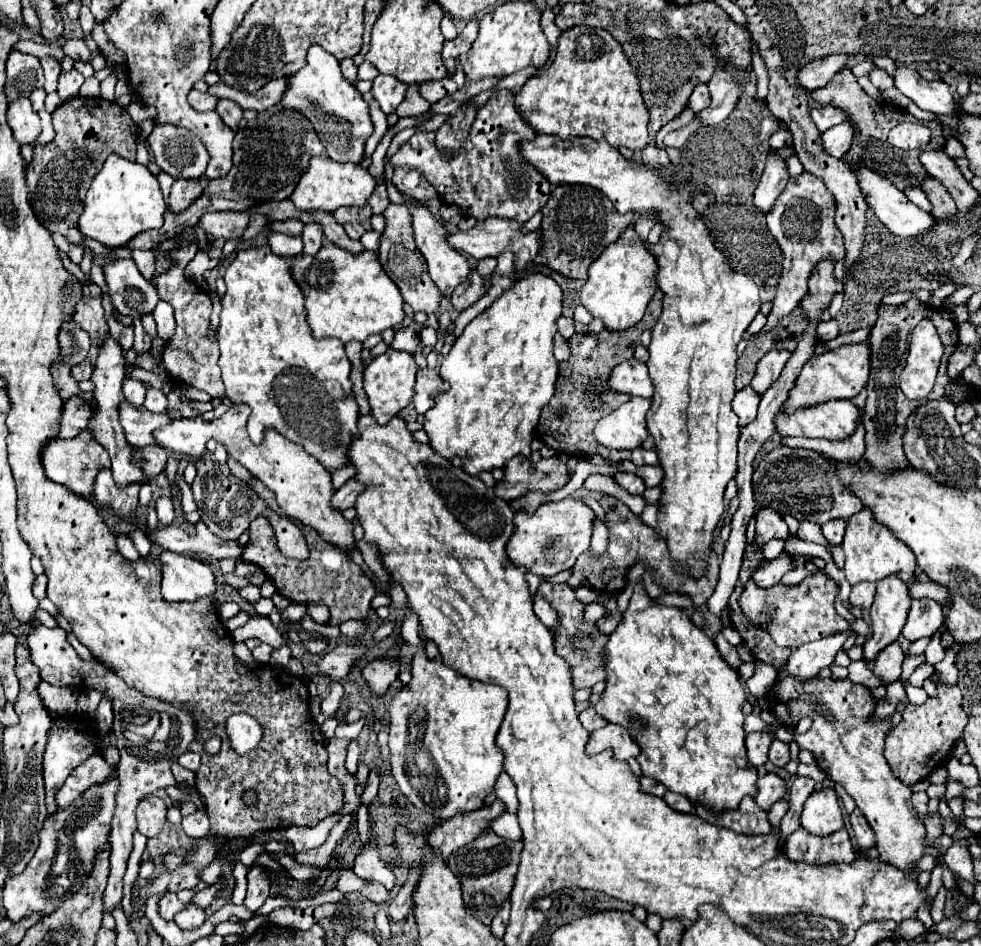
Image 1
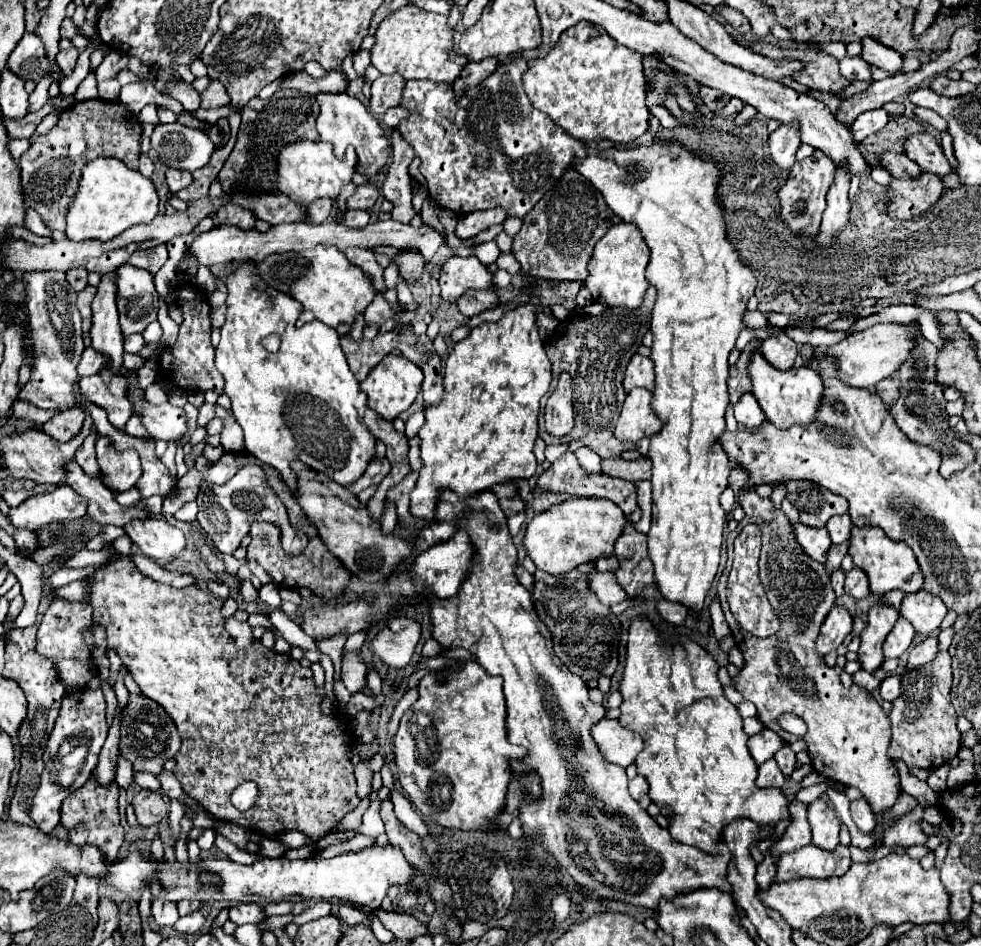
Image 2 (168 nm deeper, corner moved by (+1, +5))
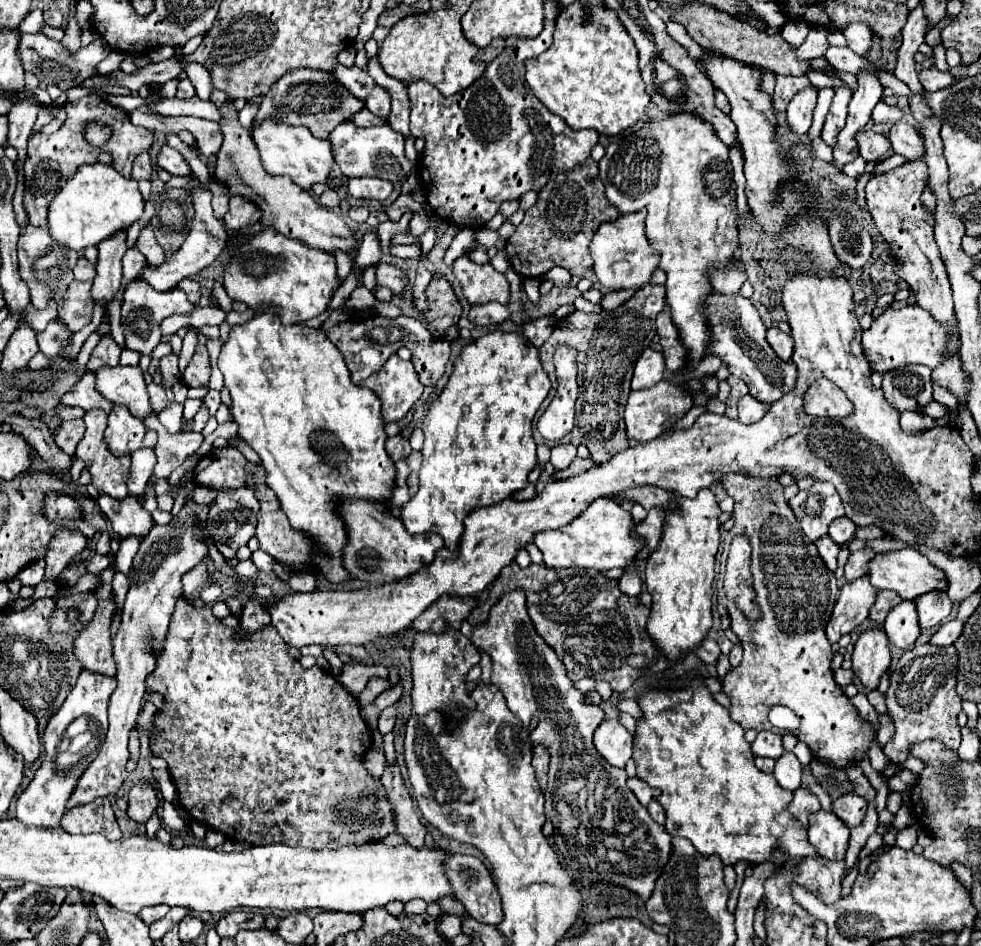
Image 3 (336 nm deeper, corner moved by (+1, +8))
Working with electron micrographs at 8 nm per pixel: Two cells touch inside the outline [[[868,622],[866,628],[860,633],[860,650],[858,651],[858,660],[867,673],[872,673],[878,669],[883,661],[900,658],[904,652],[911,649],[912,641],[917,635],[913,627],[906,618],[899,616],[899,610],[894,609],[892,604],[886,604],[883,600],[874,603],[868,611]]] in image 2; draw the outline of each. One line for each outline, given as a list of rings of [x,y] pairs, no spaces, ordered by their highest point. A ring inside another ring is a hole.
[[[883,600],[874,603],[868,611],[866,628],[860,633],[858,660],[867,673],[878,669],[884,660],[883,644],[888,633],[894,629],[899,619],[899,610]]]
[[[899,616],[897,625],[888,633],[884,640],[883,654],[884,660],[900,658],[904,652],[911,649],[911,643],[917,635],[913,627],[906,618]]]

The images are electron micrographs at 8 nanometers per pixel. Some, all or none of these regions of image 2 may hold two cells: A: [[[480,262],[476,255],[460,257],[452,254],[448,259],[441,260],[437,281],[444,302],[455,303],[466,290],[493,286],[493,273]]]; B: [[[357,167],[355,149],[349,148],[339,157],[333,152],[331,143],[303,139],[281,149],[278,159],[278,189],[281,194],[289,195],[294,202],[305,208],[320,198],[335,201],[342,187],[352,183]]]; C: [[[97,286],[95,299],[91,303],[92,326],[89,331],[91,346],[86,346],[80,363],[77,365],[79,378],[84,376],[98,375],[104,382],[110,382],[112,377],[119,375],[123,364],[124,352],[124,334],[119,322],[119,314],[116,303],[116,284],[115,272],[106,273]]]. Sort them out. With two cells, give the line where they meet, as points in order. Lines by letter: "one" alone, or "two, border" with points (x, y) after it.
A: one
B: one
C: two, border (91, 345), (104, 358), (97, 374)

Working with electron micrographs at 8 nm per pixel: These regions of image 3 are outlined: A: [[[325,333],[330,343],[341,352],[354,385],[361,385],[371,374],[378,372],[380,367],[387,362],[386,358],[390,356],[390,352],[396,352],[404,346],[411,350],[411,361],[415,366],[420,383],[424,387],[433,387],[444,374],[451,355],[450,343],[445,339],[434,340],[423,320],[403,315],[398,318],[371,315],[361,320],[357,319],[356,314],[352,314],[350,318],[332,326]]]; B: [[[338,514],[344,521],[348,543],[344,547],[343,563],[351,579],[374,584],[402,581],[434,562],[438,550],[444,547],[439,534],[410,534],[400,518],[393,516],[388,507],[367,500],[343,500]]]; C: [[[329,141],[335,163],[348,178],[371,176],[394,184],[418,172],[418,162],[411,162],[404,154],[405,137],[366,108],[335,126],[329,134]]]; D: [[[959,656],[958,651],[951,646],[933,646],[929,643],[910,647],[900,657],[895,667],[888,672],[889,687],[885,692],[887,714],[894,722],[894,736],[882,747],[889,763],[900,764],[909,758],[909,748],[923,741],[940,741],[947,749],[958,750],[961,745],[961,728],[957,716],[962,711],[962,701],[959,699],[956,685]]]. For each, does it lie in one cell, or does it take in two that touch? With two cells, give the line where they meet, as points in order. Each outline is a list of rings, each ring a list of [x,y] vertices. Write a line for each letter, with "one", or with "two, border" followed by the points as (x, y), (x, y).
A: one
B: one
C: two, border (348, 120), (356, 126), (363, 127), (385, 123)
D: one

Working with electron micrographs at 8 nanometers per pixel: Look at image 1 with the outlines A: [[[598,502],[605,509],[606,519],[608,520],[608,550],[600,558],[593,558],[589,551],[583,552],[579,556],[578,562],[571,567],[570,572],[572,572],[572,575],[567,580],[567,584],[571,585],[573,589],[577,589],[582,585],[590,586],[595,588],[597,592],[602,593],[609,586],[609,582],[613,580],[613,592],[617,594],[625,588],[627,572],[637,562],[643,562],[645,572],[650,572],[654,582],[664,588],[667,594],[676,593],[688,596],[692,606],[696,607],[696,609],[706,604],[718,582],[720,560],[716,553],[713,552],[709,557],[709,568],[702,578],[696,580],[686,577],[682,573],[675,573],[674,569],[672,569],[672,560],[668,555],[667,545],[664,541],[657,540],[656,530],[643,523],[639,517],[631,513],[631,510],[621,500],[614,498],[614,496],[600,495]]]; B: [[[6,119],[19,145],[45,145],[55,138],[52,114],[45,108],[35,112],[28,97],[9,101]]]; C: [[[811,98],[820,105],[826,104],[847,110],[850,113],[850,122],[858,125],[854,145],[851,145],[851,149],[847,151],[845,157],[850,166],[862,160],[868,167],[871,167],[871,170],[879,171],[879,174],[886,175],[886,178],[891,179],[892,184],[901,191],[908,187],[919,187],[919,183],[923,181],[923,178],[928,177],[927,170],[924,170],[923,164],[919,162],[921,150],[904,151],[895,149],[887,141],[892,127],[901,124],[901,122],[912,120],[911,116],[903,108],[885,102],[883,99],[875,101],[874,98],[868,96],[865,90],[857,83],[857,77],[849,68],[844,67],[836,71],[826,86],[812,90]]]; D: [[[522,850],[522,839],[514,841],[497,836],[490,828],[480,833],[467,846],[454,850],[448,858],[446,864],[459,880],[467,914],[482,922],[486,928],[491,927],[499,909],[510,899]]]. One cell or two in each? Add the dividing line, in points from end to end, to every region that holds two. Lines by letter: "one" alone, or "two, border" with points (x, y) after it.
A: one
B: two, border (37, 112), (40, 132), (36, 138), (36, 143)
C: one
D: one

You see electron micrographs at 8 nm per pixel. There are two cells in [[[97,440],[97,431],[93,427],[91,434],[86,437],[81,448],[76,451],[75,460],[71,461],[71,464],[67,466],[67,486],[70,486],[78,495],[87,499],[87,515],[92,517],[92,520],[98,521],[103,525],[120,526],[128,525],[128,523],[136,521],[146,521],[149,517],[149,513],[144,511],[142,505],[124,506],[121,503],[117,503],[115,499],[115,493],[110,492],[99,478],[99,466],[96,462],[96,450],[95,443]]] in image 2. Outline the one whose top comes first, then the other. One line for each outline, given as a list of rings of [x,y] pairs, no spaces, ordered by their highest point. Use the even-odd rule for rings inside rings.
[[[93,427],[91,429],[91,434],[86,437],[84,443],[82,443],[81,448],[76,451],[75,460],[87,475],[91,477],[99,478],[99,466],[96,462],[96,450],[95,443],[97,440],[97,431]]]
[[[71,461],[67,466],[67,486],[70,486],[78,495],[87,499],[87,515],[92,520],[103,525],[120,526],[136,521],[146,521],[149,513],[144,511],[142,505],[124,506],[117,503],[115,493],[110,492],[100,478],[87,475],[84,469]]]

